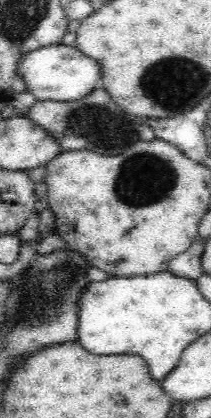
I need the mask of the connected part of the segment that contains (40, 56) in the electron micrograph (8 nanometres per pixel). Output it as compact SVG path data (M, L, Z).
M61 42L37 48L26 54L18 64L25 90L34 95L36 101L53 100L68 102L89 95L101 78L101 65L93 57L86 56L80 49Z

